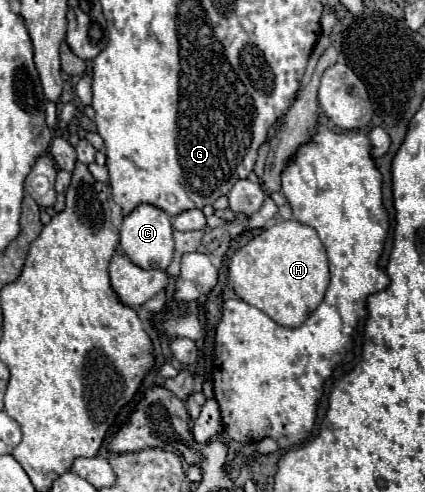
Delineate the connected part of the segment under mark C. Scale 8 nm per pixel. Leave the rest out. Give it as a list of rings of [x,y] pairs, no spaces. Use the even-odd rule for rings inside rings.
[[[138,205],[128,217],[124,217],[120,227],[120,247],[122,253],[140,269],[166,269],[174,253],[172,223],[168,213],[152,205]]]

